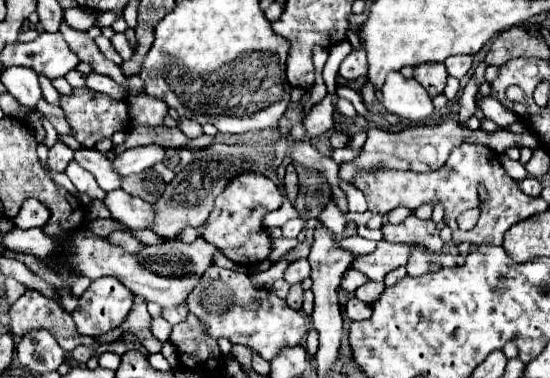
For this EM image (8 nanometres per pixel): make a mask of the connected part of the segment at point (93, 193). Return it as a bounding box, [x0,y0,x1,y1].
[66,160,106,200]

